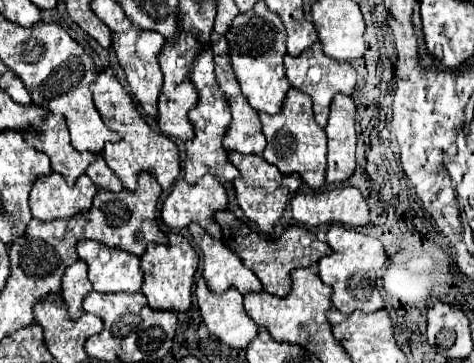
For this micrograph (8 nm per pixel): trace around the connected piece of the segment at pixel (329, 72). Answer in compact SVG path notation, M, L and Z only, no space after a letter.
M315 43L311 49L303 51L299 57L285 57L285 71L287 71L287 79L291 81L291 85L299 91L305 91L311 95L313 99L313 111L315 111L315 121L319 127L327 127L327 119L329 119L329 105L331 99L337 93L343 95L351 95L357 83L357 71L353 69L351 63L347 65L339 65L339 61L331 61L331 57L327 57L321 49L319 43Z

